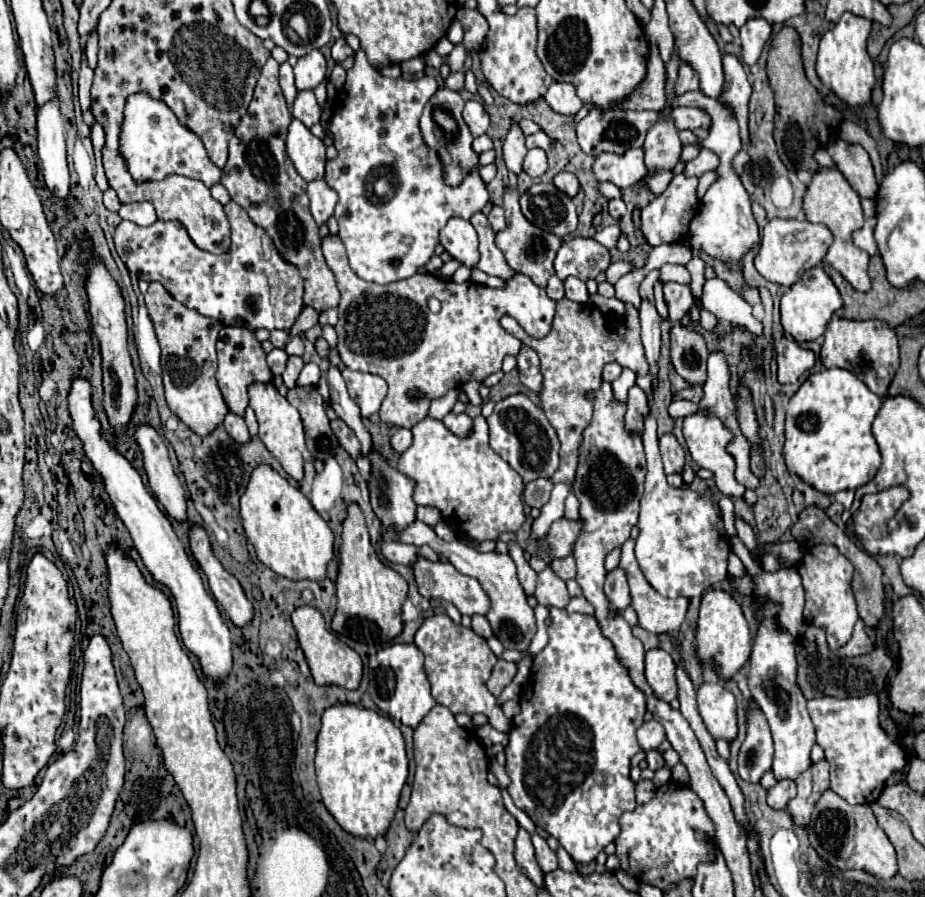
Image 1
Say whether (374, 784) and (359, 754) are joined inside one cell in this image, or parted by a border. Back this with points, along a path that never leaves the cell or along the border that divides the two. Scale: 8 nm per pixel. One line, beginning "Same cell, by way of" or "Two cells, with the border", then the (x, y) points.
Same cell, by way of (366, 769)

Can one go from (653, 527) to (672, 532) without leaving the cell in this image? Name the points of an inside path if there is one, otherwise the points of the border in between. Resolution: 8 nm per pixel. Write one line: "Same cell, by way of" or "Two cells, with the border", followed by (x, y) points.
Same cell, by way of (663, 528)

